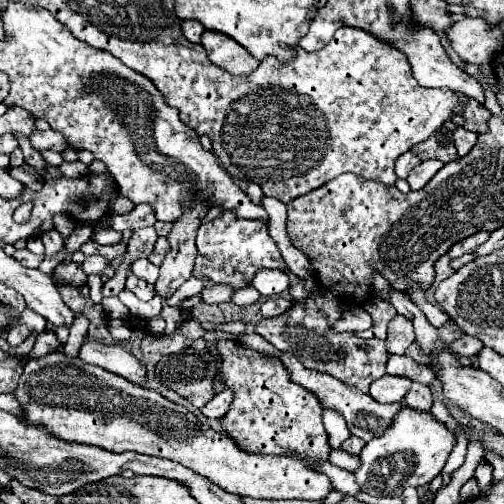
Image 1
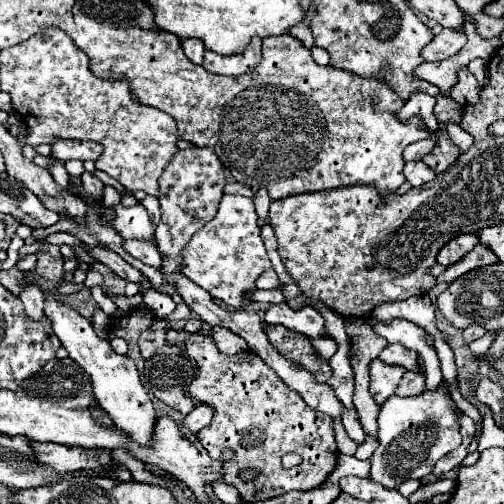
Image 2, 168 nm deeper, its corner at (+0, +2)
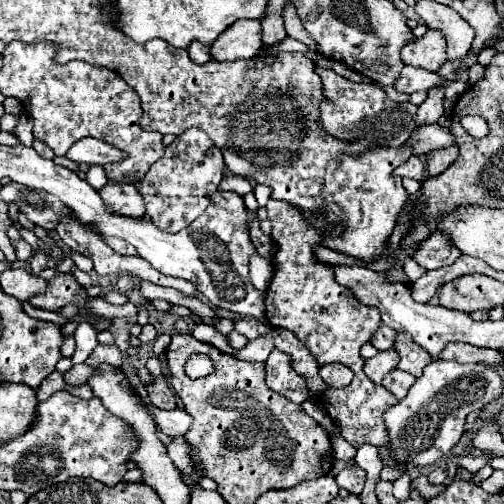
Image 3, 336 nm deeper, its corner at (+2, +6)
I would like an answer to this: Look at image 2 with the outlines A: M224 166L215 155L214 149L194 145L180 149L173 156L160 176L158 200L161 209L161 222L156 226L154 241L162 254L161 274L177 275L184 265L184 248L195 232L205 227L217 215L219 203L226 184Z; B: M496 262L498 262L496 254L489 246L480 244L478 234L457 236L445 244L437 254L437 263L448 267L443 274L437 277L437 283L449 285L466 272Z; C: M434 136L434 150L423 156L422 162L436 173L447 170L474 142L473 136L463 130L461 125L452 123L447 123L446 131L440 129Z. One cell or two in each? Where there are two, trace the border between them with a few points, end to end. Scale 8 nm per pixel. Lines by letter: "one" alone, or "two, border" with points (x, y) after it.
A: one
B: two, border (479, 244), (477, 243), (448, 267)
C: two, border (446, 131), (448, 137), (460, 149), (461, 153)

